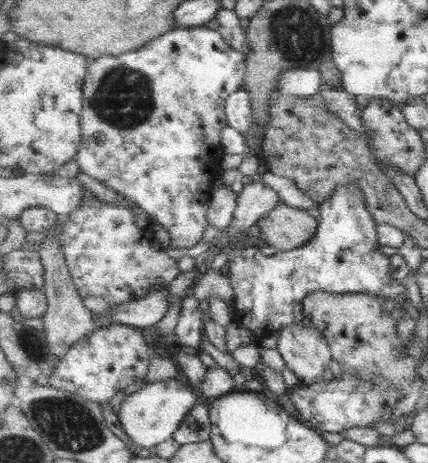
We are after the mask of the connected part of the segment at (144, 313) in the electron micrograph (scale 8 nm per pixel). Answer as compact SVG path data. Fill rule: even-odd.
M169 287L148 291L143 298L116 304L110 310L109 322L151 329L169 310Z

